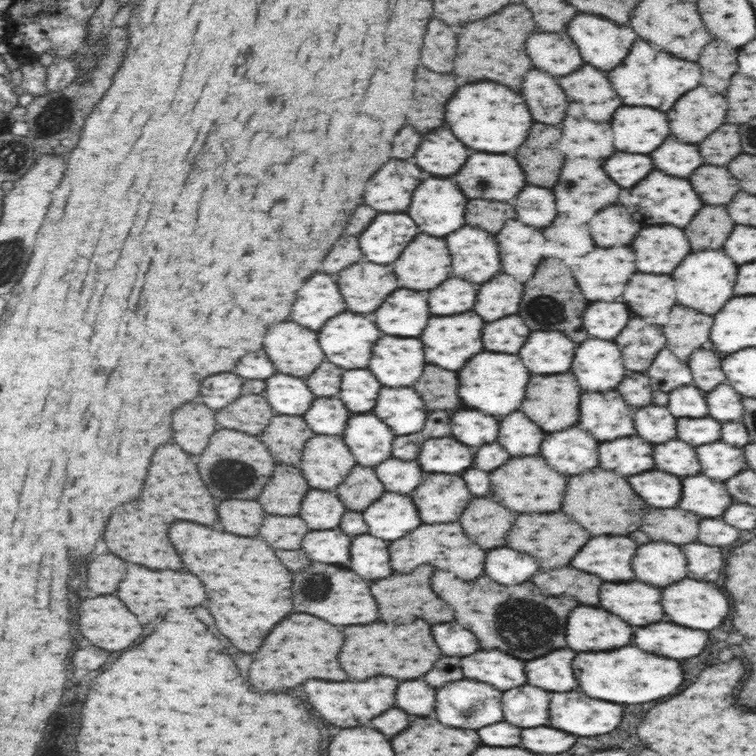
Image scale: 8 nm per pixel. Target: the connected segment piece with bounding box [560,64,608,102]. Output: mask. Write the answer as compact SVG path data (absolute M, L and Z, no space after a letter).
M582 66L580 70L576 70L576 74L568 74L564 78L560 78L560 86L564 86L564 92L572 98L572 100L584 100L596 94L594 88L606 88L608 80L606 74L602 70L596 70L594 66Z

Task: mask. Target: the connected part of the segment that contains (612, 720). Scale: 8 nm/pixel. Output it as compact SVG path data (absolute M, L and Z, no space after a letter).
M580 692L552 694L550 724L552 728L576 736L600 736L612 732L624 716L624 708L614 702L602 702L582 696Z

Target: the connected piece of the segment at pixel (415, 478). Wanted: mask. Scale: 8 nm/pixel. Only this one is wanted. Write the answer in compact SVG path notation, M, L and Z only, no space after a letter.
M388 458L375 467L378 478L384 482L386 490L398 494L410 494L422 478L426 478L424 470L418 462L402 462L397 458Z

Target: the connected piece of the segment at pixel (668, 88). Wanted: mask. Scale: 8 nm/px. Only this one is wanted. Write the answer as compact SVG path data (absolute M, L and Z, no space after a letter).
M638 40L628 58L616 68L608 72L608 78L612 82L612 88L618 92L624 104L628 106L652 106L656 110L670 110L674 102L688 90L696 88L702 84L702 72L696 62L686 62L686 60L676 60L670 58L664 52L654 50L648 42Z

